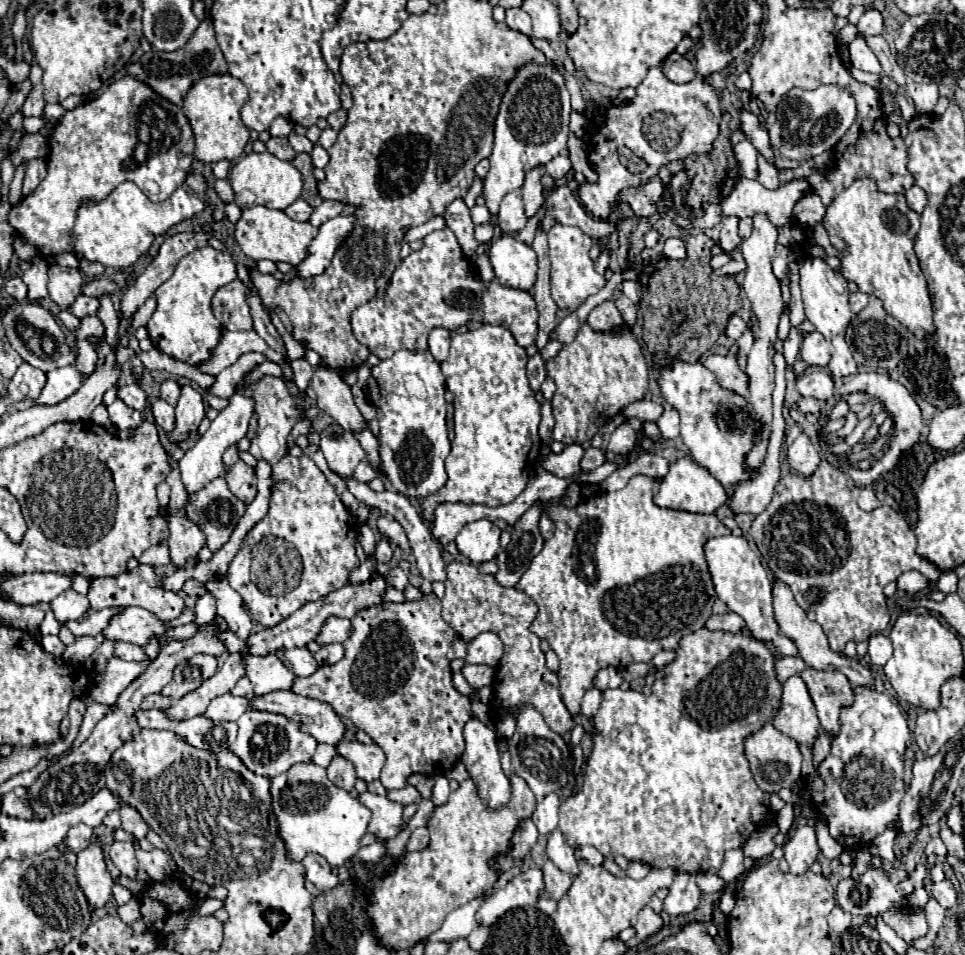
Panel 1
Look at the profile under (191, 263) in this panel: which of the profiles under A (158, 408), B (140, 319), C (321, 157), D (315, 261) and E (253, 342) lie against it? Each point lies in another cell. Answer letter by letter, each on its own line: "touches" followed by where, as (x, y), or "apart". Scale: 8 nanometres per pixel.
A: apart
B: touches (153, 310)
C: apart
D: apart
E: touches (212, 349)

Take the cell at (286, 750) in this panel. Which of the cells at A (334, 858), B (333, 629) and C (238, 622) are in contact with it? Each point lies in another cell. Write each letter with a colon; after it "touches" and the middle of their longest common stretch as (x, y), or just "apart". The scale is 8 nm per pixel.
A: touches (291, 767)
B: apart
C: apart

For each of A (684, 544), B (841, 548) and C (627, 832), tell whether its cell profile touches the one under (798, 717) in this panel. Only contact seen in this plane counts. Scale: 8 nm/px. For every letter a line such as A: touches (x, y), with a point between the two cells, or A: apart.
A: apart
B: apart
C: touches (780, 702)

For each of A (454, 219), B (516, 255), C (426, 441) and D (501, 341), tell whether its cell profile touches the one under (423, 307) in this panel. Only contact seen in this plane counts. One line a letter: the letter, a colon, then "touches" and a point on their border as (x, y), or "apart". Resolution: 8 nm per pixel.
A: touches (459, 243)
B: touches (512, 287)
C: touches (404, 349)
D: touches (509, 331)

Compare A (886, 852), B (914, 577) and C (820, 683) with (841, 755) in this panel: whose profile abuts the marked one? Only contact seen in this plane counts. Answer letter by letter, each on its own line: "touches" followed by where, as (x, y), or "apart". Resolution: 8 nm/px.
A: touches (875, 837)
B: apart
C: touches (840, 713)

